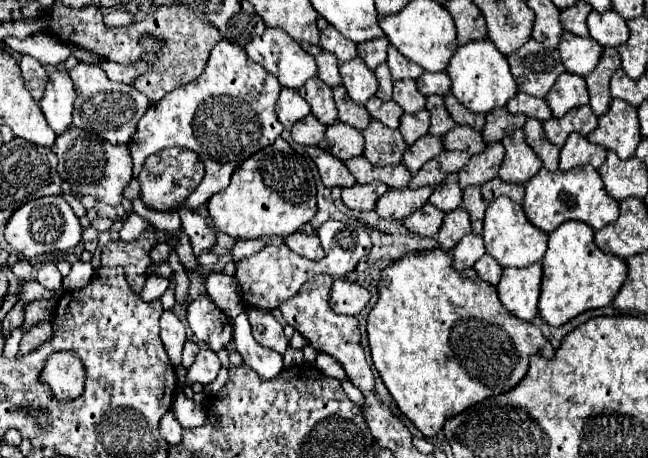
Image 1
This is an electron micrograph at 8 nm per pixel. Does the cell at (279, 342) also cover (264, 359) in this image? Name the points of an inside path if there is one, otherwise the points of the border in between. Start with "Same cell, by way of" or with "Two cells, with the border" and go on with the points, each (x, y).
Two cells, with the border (246, 309), (248, 311), (248, 318), (251, 324), (251, 331), (254, 340), (261, 347), (269, 348), (270, 350), (279, 352), (283, 355)

